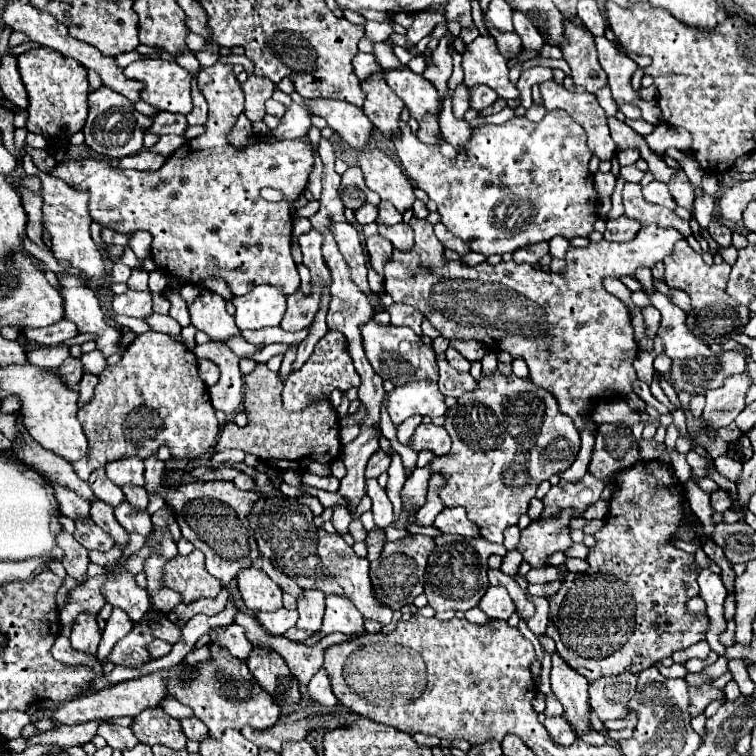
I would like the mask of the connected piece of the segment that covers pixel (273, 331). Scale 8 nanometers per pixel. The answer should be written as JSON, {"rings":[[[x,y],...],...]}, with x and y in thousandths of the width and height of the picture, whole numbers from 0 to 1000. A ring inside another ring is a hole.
{"rings":[[[352,433],[352,435],[344,435],[344,438],[320,438],[320,446],[328,454],[336,454],[341,459],[354,456],[354,454],[386,456],[386,454],[397,454],[405,443],[407,443],[407,435],[399,435],[394,440],[381,440],[381,438],[373,438],[370,433]]]}

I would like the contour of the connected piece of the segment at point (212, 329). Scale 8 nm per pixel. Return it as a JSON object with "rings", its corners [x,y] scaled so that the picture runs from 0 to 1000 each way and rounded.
{"rings":[[[265,388],[251,403],[251,422],[262,438],[270,438],[283,451],[296,451],[304,443],[315,443],[317,435],[310,419],[299,411],[299,398],[286,388]]]}

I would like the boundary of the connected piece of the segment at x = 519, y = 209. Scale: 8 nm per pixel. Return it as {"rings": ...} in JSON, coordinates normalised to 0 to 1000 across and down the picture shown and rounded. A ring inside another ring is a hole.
{"rings":[[[728,147],[714,163],[704,163],[696,155],[680,155],[667,165],[635,165],[624,173],[622,187],[601,210],[577,202],[577,192],[556,189],[534,160],[529,160],[529,179],[521,179],[519,187],[540,234],[579,269],[582,292],[590,303],[614,316],[630,335],[643,340],[653,335],[680,335],[688,327],[728,319],[735,311],[757,316],[778,313],[783,306],[791,266],[786,234],[778,224],[783,200],[775,192],[772,171],[759,163],[749,147]]]}

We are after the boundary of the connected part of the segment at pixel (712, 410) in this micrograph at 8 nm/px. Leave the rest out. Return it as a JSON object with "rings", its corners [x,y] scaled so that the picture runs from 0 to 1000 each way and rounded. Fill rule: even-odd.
{"rings":[[[989,493],[960,499],[952,515],[942,515],[934,520],[934,541],[929,546],[929,554],[939,557],[944,567],[971,560],[974,549],[987,538],[984,528],[992,509],[995,499]]]}

